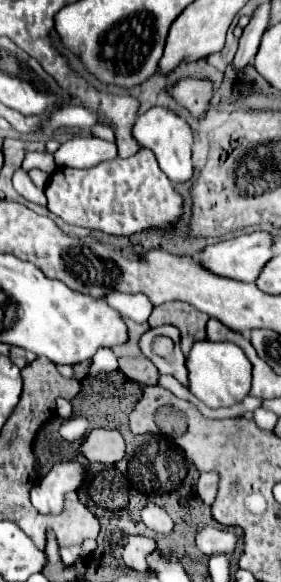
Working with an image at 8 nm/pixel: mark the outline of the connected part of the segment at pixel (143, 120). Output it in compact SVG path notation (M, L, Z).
M151 108L137 118L133 136L139 140L139 144L143 144L145 148L149 148L155 154L159 168L167 174L167 178L171 182L183 184L183 182L191 180L191 176L193 176L193 160L191 160L193 134L191 134L191 128L185 118L181 118L175 112L165 110L165 108Z

